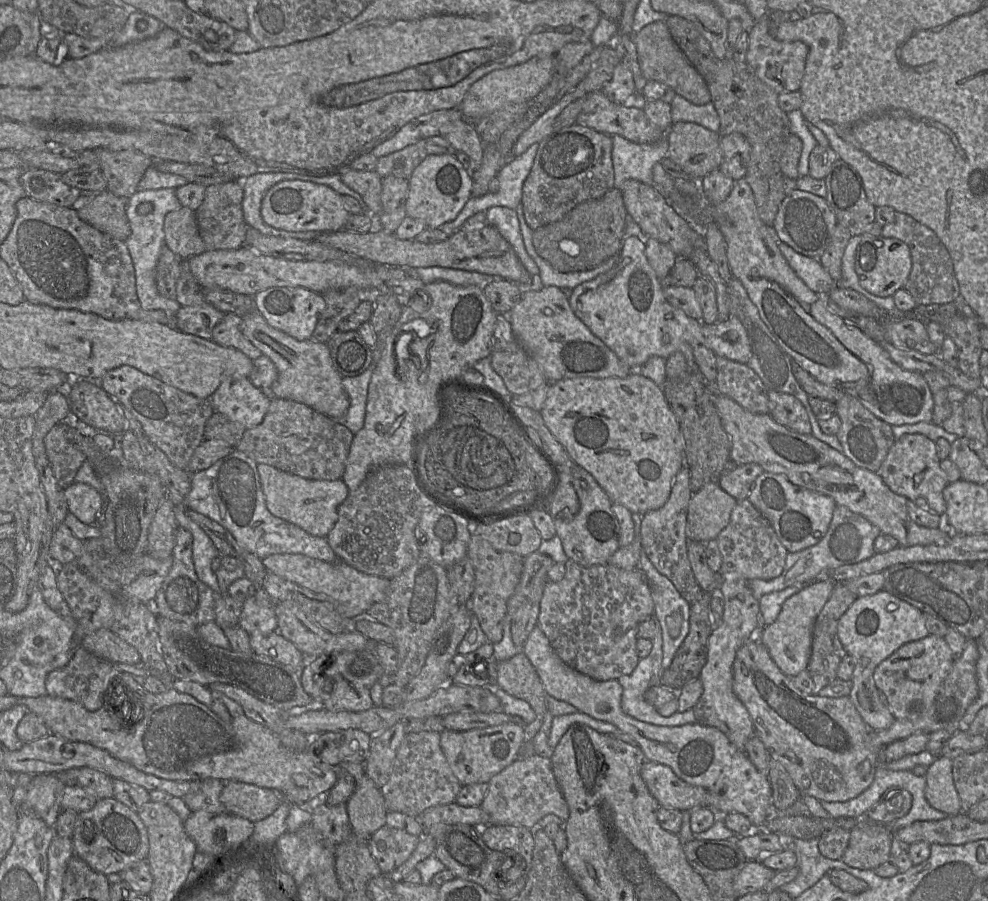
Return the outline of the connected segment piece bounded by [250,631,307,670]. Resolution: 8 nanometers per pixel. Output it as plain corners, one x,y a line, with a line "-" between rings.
278,631
269,634
253,632
250,634
250,644
253,652
294,669
303,670
307,663
307,657

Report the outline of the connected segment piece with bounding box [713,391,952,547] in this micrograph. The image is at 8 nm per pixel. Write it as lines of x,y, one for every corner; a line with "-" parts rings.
714,391
714,405
722,426
730,437
730,459
735,466
757,463
764,471
783,474
799,487
831,497
836,505
844,506
876,526
881,534
894,537
899,546
944,545
952,532
943,528
926,528
915,524
907,514
907,498
895,494
877,472
858,467
844,453
820,441
812,434
800,434
779,423
769,414
755,414
737,402

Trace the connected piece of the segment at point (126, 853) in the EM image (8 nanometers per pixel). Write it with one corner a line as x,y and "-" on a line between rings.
115,797
99,799
92,809
78,814
72,842
74,855
106,876
129,869
147,859
149,853
148,833
143,821
138,813

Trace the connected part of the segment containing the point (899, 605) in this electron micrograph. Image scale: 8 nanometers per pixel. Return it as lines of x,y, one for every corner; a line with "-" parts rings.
881,590
873,595
858,597
839,619
837,634
847,655
855,659
853,687
849,695
852,703
870,730
889,728
895,718
875,685
873,673
883,660
902,645
929,635
923,612

